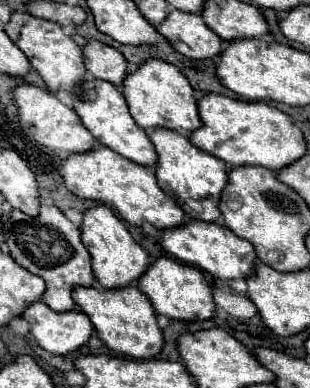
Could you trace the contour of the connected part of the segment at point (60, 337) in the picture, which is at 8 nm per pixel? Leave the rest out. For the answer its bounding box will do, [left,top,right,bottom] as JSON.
[22,300,94,356]

